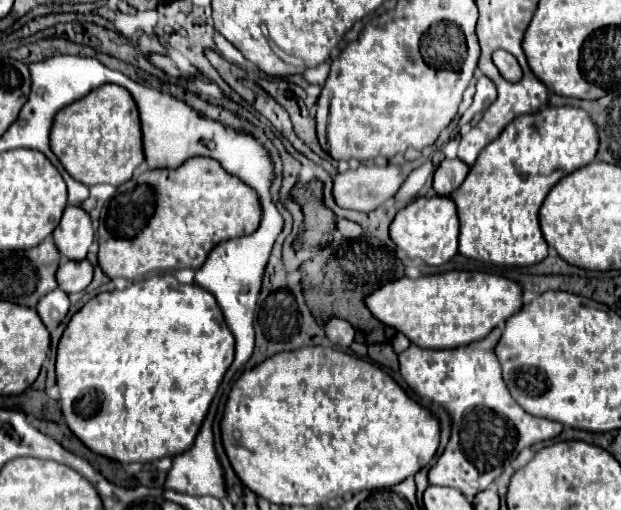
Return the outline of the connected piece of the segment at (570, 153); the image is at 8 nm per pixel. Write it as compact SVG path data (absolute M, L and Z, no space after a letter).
M574 106L544 108L534 114L514 118L504 128L504 132L482 150L462 186L454 190L450 196L456 204L460 220L458 252L466 258L496 266L532 266L542 262L548 256L548 244L538 226L538 210L550 188L560 178L564 178L568 172L574 172L594 162L596 150L598 150L596 128L592 126L592 120L582 108Z

